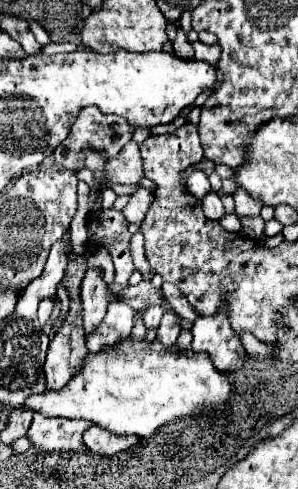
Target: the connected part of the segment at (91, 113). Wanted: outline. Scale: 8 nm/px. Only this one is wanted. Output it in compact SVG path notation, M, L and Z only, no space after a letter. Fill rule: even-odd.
M86 107L80 111L76 123L72 125L70 135L64 139L64 143L60 147L56 147L54 161L60 167L80 171L80 169L84 169L86 155L104 153L108 159L116 157L120 153L120 149L124 147L124 143L130 141L130 137L132 137L132 127L128 123L120 123L118 117L112 117L112 115L104 115L96 107Z

